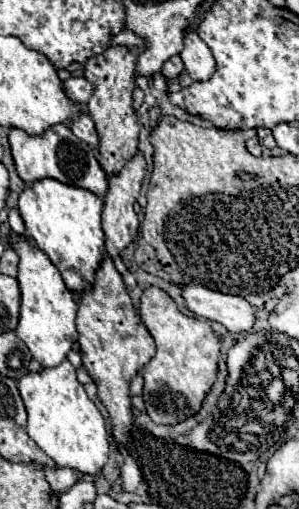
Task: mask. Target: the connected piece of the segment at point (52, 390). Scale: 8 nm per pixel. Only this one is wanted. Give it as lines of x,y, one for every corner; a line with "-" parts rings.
68,360
54,368
24,374
18,380
18,390
28,412
28,436
38,448
42,448
58,466
74,468
82,474
94,476
104,468
110,454
104,418
78,382
76,368

